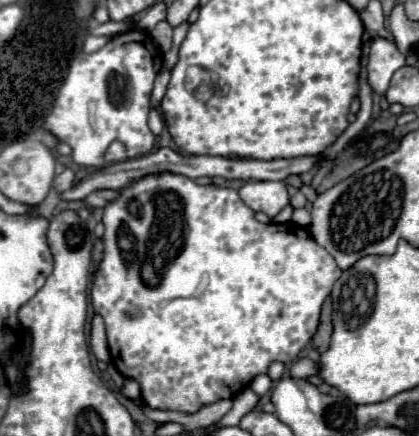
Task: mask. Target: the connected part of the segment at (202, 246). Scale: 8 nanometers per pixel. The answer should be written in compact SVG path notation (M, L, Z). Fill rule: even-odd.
M150 174L134 182L132 186L126 186L120 194L120 198L104 208L102 218L106 232L104 232L104 258L96 270L96 278L90 290L92 296L92 308L96 314L104 318L106 334L108 334L108 348L112 364L118 368L118 372L124 378L132 378L140 384L140 398L148 408L154 410L176 410L184 414L196 412L196 408L204 408L204 404L212 404L212 400L222 398L236 398L250 382L260 376L268 374L268 368L274 360L296 360L300 350L306 348L306 344L312 340L318 328L320 320L320 308L326 296L332 290L332 284L340 278L342 270L338 268L336 260L324 248L320 248L308 230L296 224L262 224L254 218L254 212L240 200L238 192L226 186L200 186L194 180L178 174ZM176 258L182 258L182 266L188 266L194 272L202 272L202 276L208 278L206 288L190 298L174 298L164 302L164 274L176 272Z

